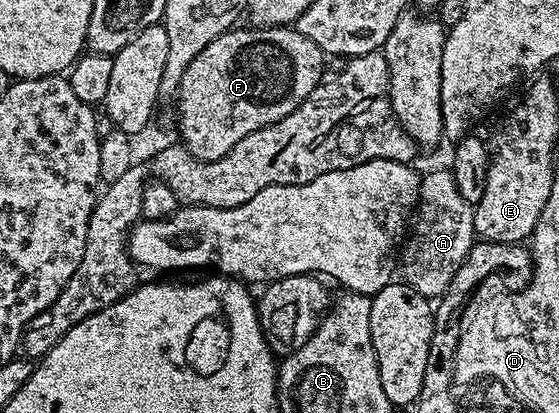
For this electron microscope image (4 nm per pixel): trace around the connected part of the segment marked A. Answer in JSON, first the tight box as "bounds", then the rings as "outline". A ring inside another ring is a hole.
{"bounds":[400,170,476,297],"outline":[[[453,170],[430,171],[421,176],[421,181],[416,214],[400,251],[400,275],[402,271],[401,278],[416,289],[416,293],[440,297],[476,242],[474,209],[472,204],[464,201],[464,197],[460,197]]]}

